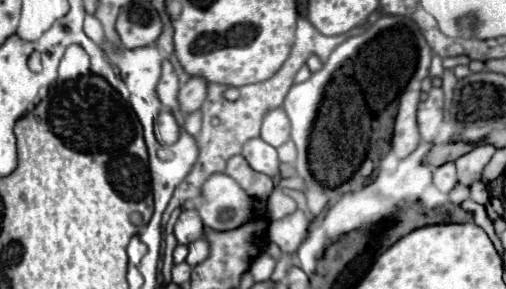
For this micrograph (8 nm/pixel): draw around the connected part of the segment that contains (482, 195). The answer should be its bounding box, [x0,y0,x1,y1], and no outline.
[470,181,488,205]

